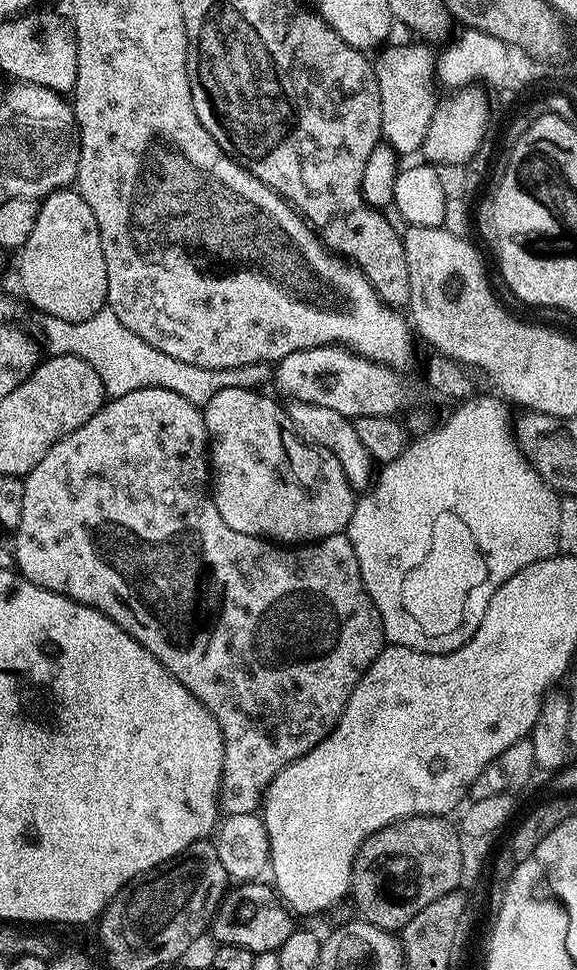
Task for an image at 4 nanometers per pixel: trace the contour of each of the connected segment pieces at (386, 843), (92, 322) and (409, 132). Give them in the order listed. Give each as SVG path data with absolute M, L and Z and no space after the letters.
M412 816L409 820L398 820L366 838L352 867L350 889L351 899L356 899L356 904L360 907L359 915L363 919L382 930L396 934L423 908L430 905L430 902L461 887L460 871L463 873L466 865L462 858L460 833L457 825L450 821L451 819L443 816Z
M105 306L92 318L82 322L60 321L56 317L41 315L40 324L44 327L44 340L48 343L48 356L77 356L86 361L102 378L104 391L109 397L130 394L143 388L165 388L174 390L174 394L182 394L186 402L203 406L218 394L218 390L227 388L263 389L264 383L270 380L269 362L254 362L237 368L203 368L190 366L186 362L178 362L178 358L170 358L170 354L162 354L150 342L138 338L134 330L122 326L118 322L118 314Z
M413 42L411 44L407 44L406 46L394 46L394 45L385 45L380 51L382 51L377 57L373 59L373 68L375 70L375 77L378 83L378 96L379 101L382 107L382 130L381 137L383 141L388 144L389 147L393 148L396 151L397 155L404 156L404 154L412 154L416 151L416 153L423 147L424 138L426 136L426 130L429 129L429 124L433 118L433 110L436 105L436 98L434 98L432 94L432 80L434 84L434 79L436 76L436 56L435 53L431 52L431 50L419 44L419 42Z

